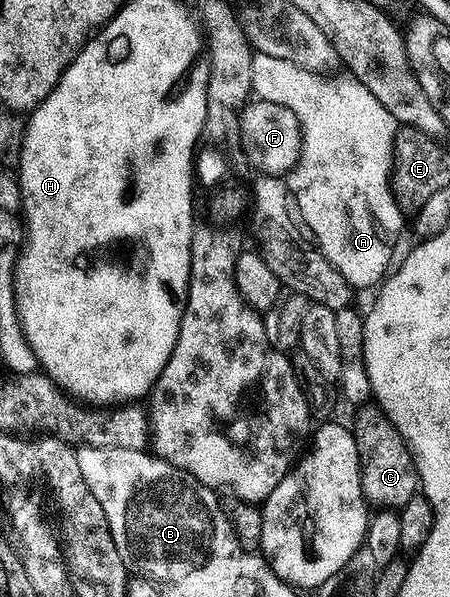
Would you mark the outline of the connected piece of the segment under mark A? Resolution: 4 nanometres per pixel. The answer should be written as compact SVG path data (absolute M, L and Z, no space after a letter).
M256 52L252 59L252 83L251 93L258 100L268 101L269 103L281 103L285 107L289 107L289 111L293 111L293 115L297 115L297 123L299 130L303 136L303 146L299 152L299 161L292 169L285 174L280 182L275 185L275 189L279 189L279 198L292 199L299 201L299 205L303 205L303 214L301 217L307 217L307 225L311 225L311 229L315 229L315 233L319 233L319 237L313 242L316 249L327 249L327 254L323 257L337 271L341 271L341 275L350 283L356 290L367 289L378 286L380 282L388 276L390 255L392 254L393 245L400 240L399 232L403 229L403 220L405 214L399 208L399 204L395 202L394 195L391 194L391 167L393 164L393 154L395 151L395 135L397 132L397 122L393 115L386 110L385 106L373 97L368 87L365 87L352 75L344 75L345 77L322 77L319 73L311 73L310 68L300 67L293 64L292 61L285 59L277 59L273 55L265 55L261 52Z

